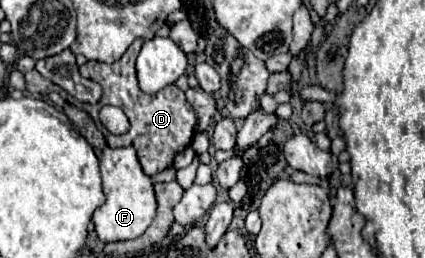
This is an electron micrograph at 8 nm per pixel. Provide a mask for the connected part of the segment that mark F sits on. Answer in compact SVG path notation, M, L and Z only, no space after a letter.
M107 146L101 152L99 168L101 168L105 202L93 214L93 224L95 224L97 236L103 242L139 238L151 226L151 222L157 214L157 200L155 200L155 192L153 192L153 182L141 170L135 148L133 146L129 146L129 148L109 148Z

